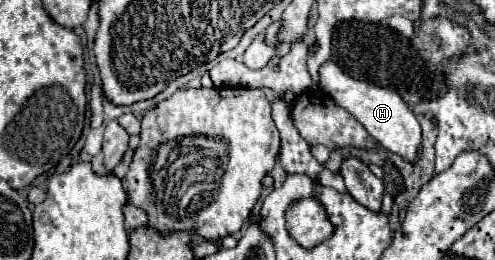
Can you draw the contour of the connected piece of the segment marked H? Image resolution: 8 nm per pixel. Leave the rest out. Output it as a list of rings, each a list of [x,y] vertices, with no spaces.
[[[325,61],[319,67],[319,87],[325,91],[339,107],[347,109],[371,137],[375,137],[385,149],[405,157],[407,161],[415,161],[417,151],[421,147],[421,127],[415,119],[415,113],[407,107],[407,103],[399,97],[397,91],[379,87],[375,83],[355,79],[347,75],[335,61]]]

